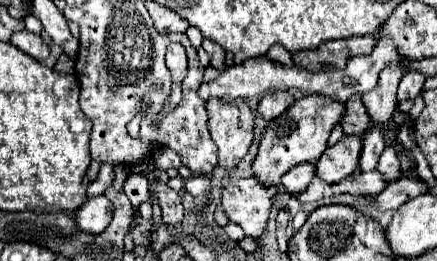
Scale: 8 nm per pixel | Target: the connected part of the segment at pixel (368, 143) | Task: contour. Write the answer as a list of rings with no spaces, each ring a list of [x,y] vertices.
[[[371,127],[363,135],[363,151],[359,161],[359,171],[373,171],[377,167],[377,161],[385,149],[385,137],[377,127]]]

